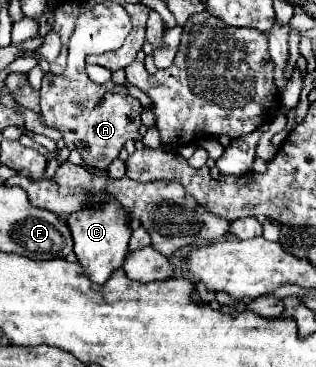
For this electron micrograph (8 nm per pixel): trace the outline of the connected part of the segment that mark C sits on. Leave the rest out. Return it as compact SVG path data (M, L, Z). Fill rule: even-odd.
M105 198L105 204L101 208L85 208L75 214L69 214L67 224L73 234L75 242L75 254L81 262L85 274L95 284L105 284L113 270L121 268L127 254L129 254L129 238L131 238L131 216L127 210L121 210L115 198Z

